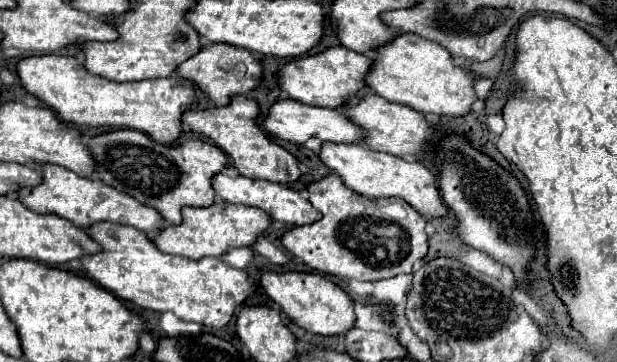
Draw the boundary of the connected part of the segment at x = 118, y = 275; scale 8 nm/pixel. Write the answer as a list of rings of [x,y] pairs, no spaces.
[[[96,224],[88,234],[104,248],[96,256],[84,256],[82,264],[88,276],[102,288],[124,302],[154,312],[172,312],[180,320],[198,322],[210,328],[224,328],[236,308],[256,296],[256,290],[244,270],[228,266],[222,258],[204,258],[200,262],[184,260],[184,256],[164,254],[152,238],[136,228],[120,228],[120,224]]]

